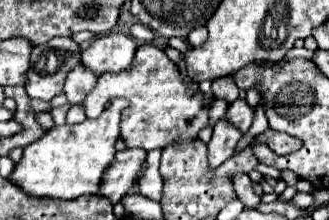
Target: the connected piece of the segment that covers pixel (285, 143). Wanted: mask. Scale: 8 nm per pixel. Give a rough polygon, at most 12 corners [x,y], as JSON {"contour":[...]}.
{"contour":[[267,130],[255,142],[267,146],[279,154],[291,154],[301,148],[301,140],[289,134]]}

